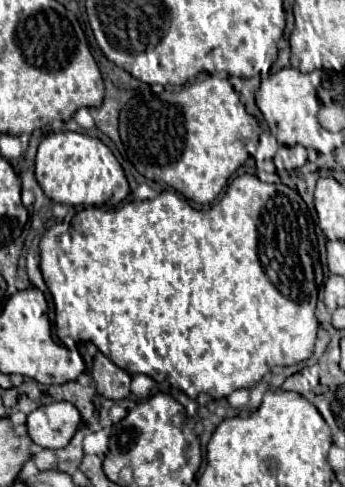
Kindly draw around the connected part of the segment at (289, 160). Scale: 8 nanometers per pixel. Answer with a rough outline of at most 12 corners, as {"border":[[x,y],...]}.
{"border":[[281,145],[281,157],[288,172],[307,162],[307,150],[301,145]]}

